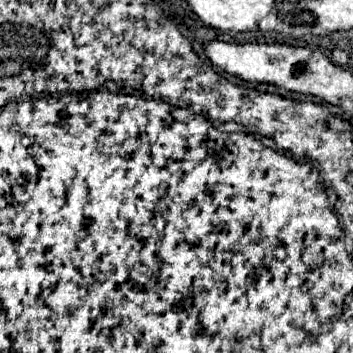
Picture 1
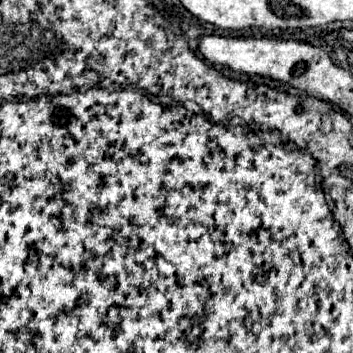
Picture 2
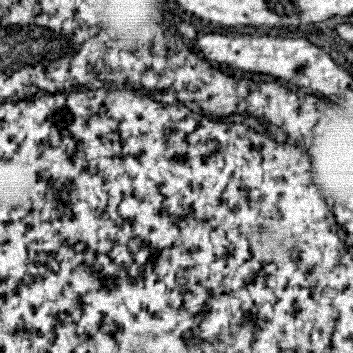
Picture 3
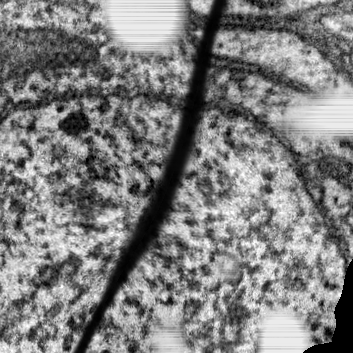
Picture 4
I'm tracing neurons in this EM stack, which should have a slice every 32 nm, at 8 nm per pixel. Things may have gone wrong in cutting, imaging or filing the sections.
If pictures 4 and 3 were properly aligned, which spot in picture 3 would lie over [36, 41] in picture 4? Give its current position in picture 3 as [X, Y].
[24, 36]

